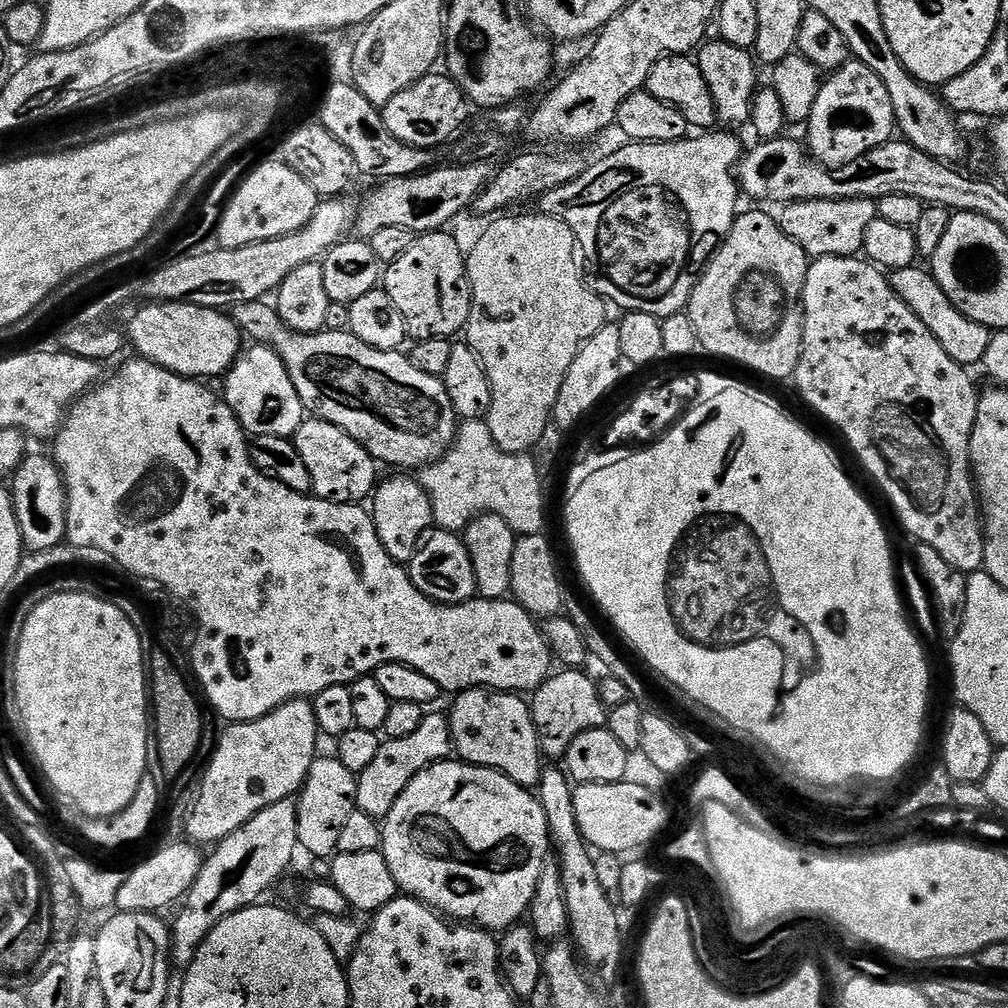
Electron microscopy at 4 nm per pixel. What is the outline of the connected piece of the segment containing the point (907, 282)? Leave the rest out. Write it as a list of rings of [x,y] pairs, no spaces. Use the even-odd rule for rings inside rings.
[[[913,266],[888,272],[887,277],[888,285],[892,287],[894,294],[898,294],[898,298],[902,298],[902,302],[906,302],[906,306],[910,306],[910,310],[914,310],[914,314],[920,319],[922,326],[926,326],[926,330],[930,330],[930,334],[934,334],[934,338],[938,338],[938,342],[944,347],[946,354],[950,354],[950,358],[954,358],[954,362],[973,366],[972,364],[979,365],[983,361],[986,346],[990,346],[992,332],[986,326],[966,318],[966,314],[959,312],[950,302],[950,298],[946,298],[946,290],[942,290],[942,286],[938,286],[936,277],[932,275],[931,271],[924,269],[923,272],[920,266]]]

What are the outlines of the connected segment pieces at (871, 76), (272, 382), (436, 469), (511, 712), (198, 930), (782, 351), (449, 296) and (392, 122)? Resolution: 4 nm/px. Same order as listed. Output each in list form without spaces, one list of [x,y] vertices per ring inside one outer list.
[[[859,62],[843,64],[821,83],[807,128],[806,148],[813,160],[828,168],[854,162],[854,158],[862,158],[862,154],[893,139],[897,126],[890,90],[886,90],[882,78],[878,78],[870,66]]]
[[[253,343],[248,347],[241,351],[235,364],[226,373],[222,387],[224,400],[230,410],[234,410],[238,422],[249,437],[295,437],[298,429],[304,425],[306,413],[302,398],[298,398],[298,390],[294,390],[294,382],[290,382],[287,366],[279,354],[265,344]]]
[[[465,420],[456,429],[456,438],[448,445],[444,458],[442,460],[435,460],[433,464],[428,465],[427,468],[423,469],[419,473],[418,483],[426,490],[426,494],[430,498],[432,503],[432,518],[437,529],[454,532],[457,534],[463,533],[464,529],[467,528],[470,521],[476,516],[480,516],[484,512],[490,514],[498,514],[498,518],[503,520],[510,525],[517,534],[520,536],[539,536],[545,531],[544,529],[544,488],[542,485],[542,478],[538,474],[536,469],[536,463],[532,461],[531,455],[528,454],[517,454],[514,452],[504,452],[494,442],[494,438],[490,434],[487,423],[484,420]]]
[[[470,688],[467,692],[459,693],[453,700],[456,701],[447,717],[455,755],[465,764],[493,768],[518,786],[535,789],[540,782],[542,753],[529,701],[514,692],[483,688]]]
[[[289,798],[266,806],[250,822],[243,824],[234,834],[227,836],[207,853],[201,863],[200,873],[186,899],[179,905],[180,917],[171,921],[170,964],[173,969],[187,970],[196,957],[196,951],[218,922],[243,908],[250,908],[271,884],[280,880],[280,875],[292,864],[298,853],[298,810],[296,800]]]
[[[748,212],[737,215],[736,221],[732,223],[730,234],[720,243],[716,253],[712,255],[712,259],[708,261],[703,272],[700,273],[692,296],[688,300],[686,309],[690,322],[694,322],[694,334],[696,335],[696,343],[701,349],[705,348],[712,356],[721,356],[724,360],[733,360],[736,364],[745,364],[748,368],[753,368],[756,372],[761,372],[764,376],[769,376],[772,380],[784,380],[793,375],[800,361],[800,351],[802,350],[802,338],[804,337],[804,305],[802,297],[804,295],[804,283],[806,282],[806,274],[810,257],[802,250],[802,246],[798,246],[798,242],[794,242],[784,231],[780,229],[779,223],[775,219],[772,220],[764,212]]]
[[[441,230],[438,232],[425,232],[417,235],[413,239],[410,250],[406,250],[406,254],[402,254],[402,258],[398,258],[395,262],[387,265],[382,272],[382,288],[387,292],[390,302],[394,302],[394,306],[398,306],[398,314],[402,314],[404,319],[404,325],[408,327],[408,336],[413,341],[417,340],[429,340],[430,338],[452,338],[455,337],[455,332],[463,333],[465,331],[468,315],[472,309],[472,287],[468,281],[468,265],[466,263],[465,249],[460,249],[460,244],[451,236],[451,231]]]
[[[447,74],[436,75],[426,75],[418,82],[414,82],[414,86],[406,86],[406,90],[402,90],[402,94],[394,94],[394,98],[390,98],[390,102],[384,104],[382,113],[386,130],[399,142],[416,148],[436,150],[439,144],[446,143],[467,122],[468,108],[470,109],[468,97],[460,89],[459,84],[452,80],[451,76]]]

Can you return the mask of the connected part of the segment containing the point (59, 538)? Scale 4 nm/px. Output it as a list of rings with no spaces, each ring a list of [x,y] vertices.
[[[25,455],[10,477],[14,514],[18,518],[18,530],[22,530],[24,547],[28,552],[50,550],[66,540],[68,491],[64,488],[64,475],[57,468],[55,460],[44,456]]]

